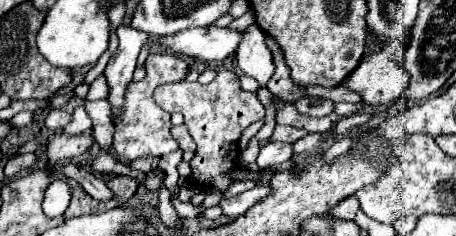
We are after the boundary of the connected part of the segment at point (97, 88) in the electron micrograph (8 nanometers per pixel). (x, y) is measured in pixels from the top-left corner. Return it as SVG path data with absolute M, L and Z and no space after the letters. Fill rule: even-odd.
M100 75L92 84L90 84L89 91L87 93L87 99L91 101L100 100L106 98L108 95L108 85L105 76Z

